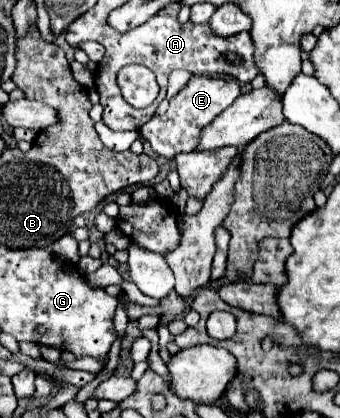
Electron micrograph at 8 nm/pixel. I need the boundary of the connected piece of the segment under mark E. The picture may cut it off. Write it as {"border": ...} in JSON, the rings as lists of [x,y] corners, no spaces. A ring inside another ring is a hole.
{"border":[[[192,76],[190,82],[180,90],[176,98],[170,100],[170,108],[164,116],[152,116],[142,128],[140,134],[144,140],[150,142],[156,154],[174,160],[180,152],[192,152],[198,144],[200,128],[210,124],[222,110],[226,110],[236,98],[240,96],[240,86],[236,80],[222,80],[222,78],[206,78],[206,76]]]}

